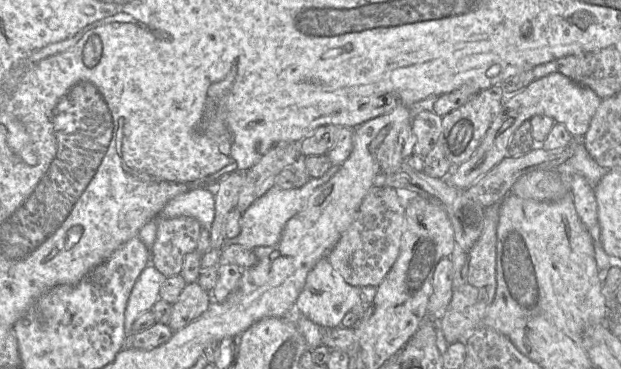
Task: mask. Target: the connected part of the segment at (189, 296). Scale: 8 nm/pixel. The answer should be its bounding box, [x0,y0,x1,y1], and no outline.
[168,282,212,332]

